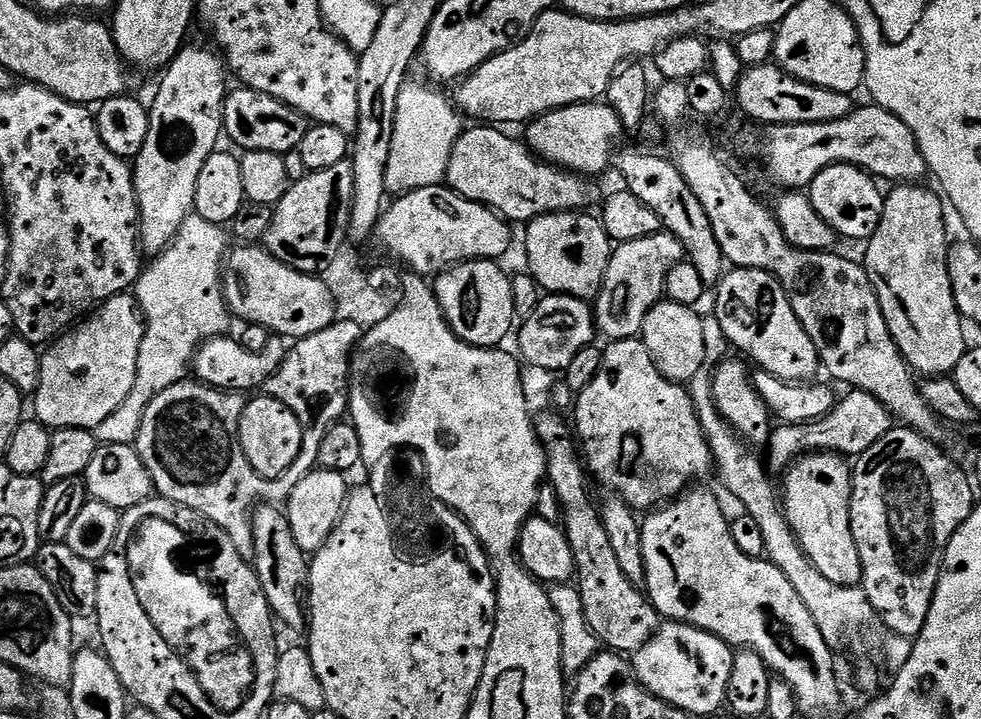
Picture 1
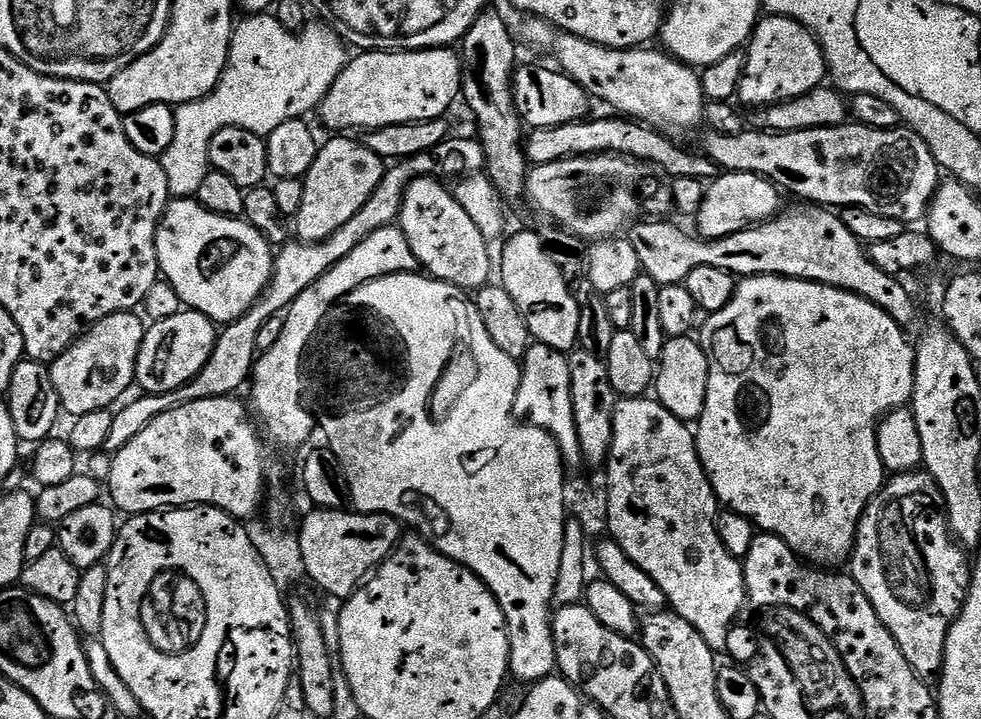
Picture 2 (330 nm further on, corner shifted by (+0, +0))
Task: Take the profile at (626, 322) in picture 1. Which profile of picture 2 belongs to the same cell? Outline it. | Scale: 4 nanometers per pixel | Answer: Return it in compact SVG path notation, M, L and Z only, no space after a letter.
M724 172L707 185L700 213L694 217L694 224L705 241L721 240L743 228L771 220L781 211L781 189L762 176L745 172Z

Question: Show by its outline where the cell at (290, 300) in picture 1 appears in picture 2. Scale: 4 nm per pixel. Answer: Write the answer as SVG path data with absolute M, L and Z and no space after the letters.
M176 198L169 203L156 231L160 275L178 294L181 305L201 312L217 326L232 324L256 305L272 282L274 248L252 224L235 216L219 216L200 205L195 198Z

